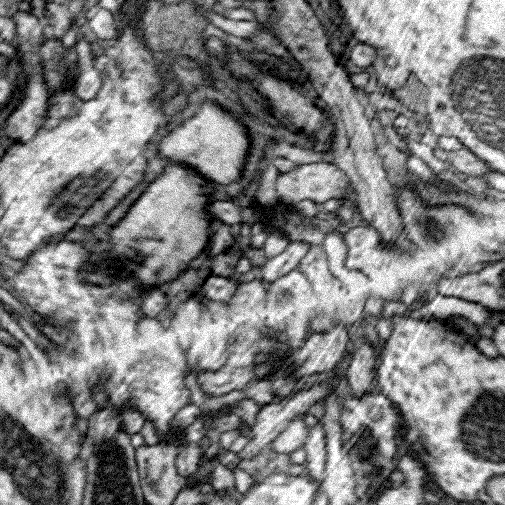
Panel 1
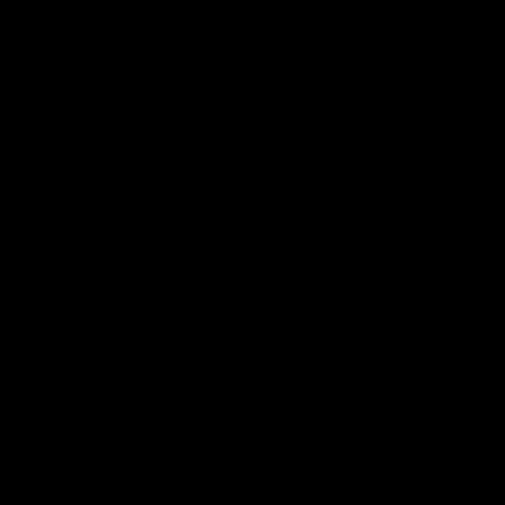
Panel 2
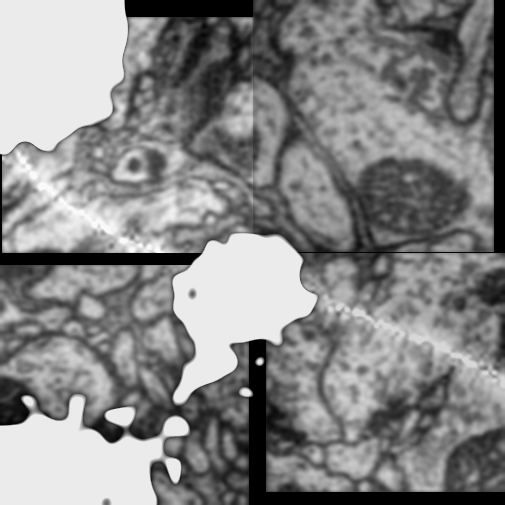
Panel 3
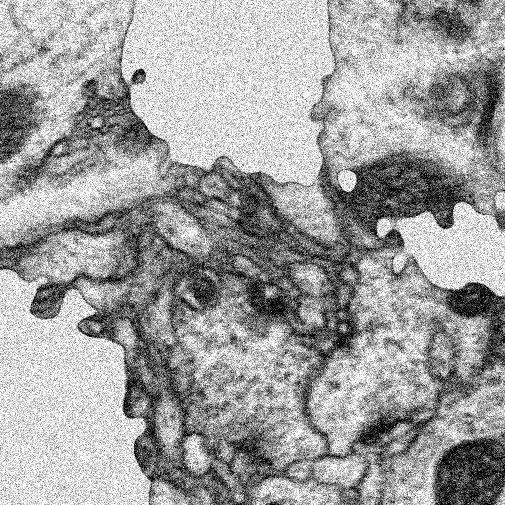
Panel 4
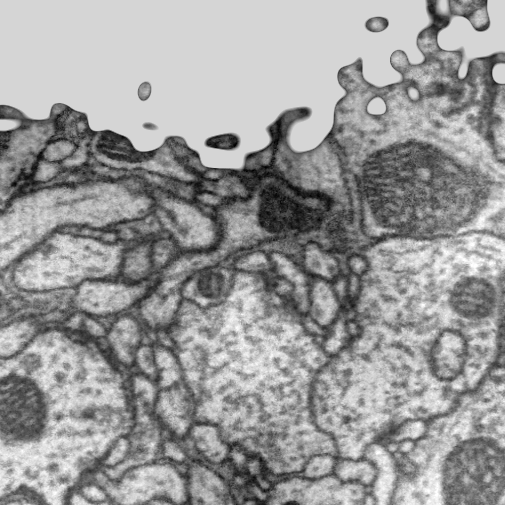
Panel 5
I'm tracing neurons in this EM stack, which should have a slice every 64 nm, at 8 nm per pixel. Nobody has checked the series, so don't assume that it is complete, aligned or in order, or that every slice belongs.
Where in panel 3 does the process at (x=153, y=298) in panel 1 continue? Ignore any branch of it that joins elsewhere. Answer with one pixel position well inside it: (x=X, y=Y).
(x=380, y=265)

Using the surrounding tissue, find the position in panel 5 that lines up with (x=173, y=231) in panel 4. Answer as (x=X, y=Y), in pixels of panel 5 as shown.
(x=189, y=235)

